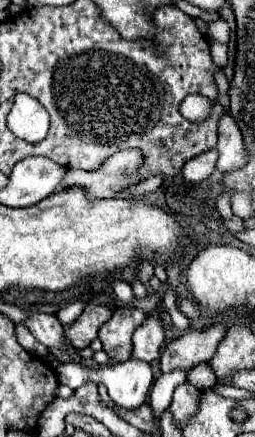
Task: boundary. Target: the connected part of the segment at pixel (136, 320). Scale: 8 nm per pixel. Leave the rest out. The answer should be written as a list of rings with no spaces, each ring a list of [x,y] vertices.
[[[117,308],[113,316],[99,328],[103,350],[117,360],[131,358],[131,336],[145,322],[145,312],[139,308]]]

